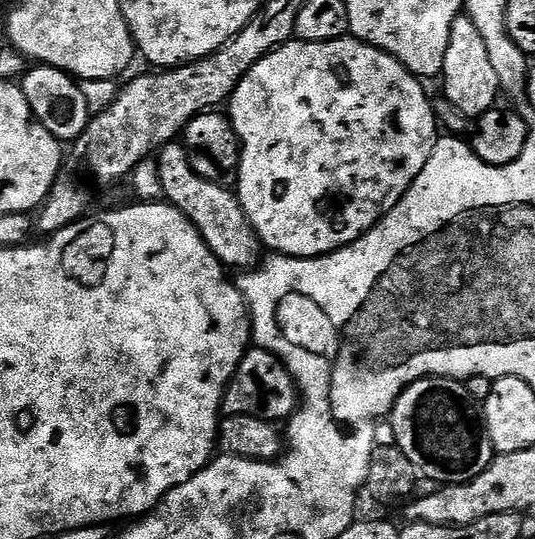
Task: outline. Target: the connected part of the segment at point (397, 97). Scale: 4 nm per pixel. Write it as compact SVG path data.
M353 36L337 38L331 42L299 42L291 40L264 56L240 80L234 93L228 99L228 117L242 143L242 159L238 165L238 184L236 193L244 208L246 218L258 233L259 240L267 251L287 258L320 258L334 250L350 246L357 238L378 225L389 210L408 192L408 188L424 172L424 164L430 159L436 141L436 123L432 98L426 95L421 81L415 78L406 67L387 54L366 42L359 42Z

